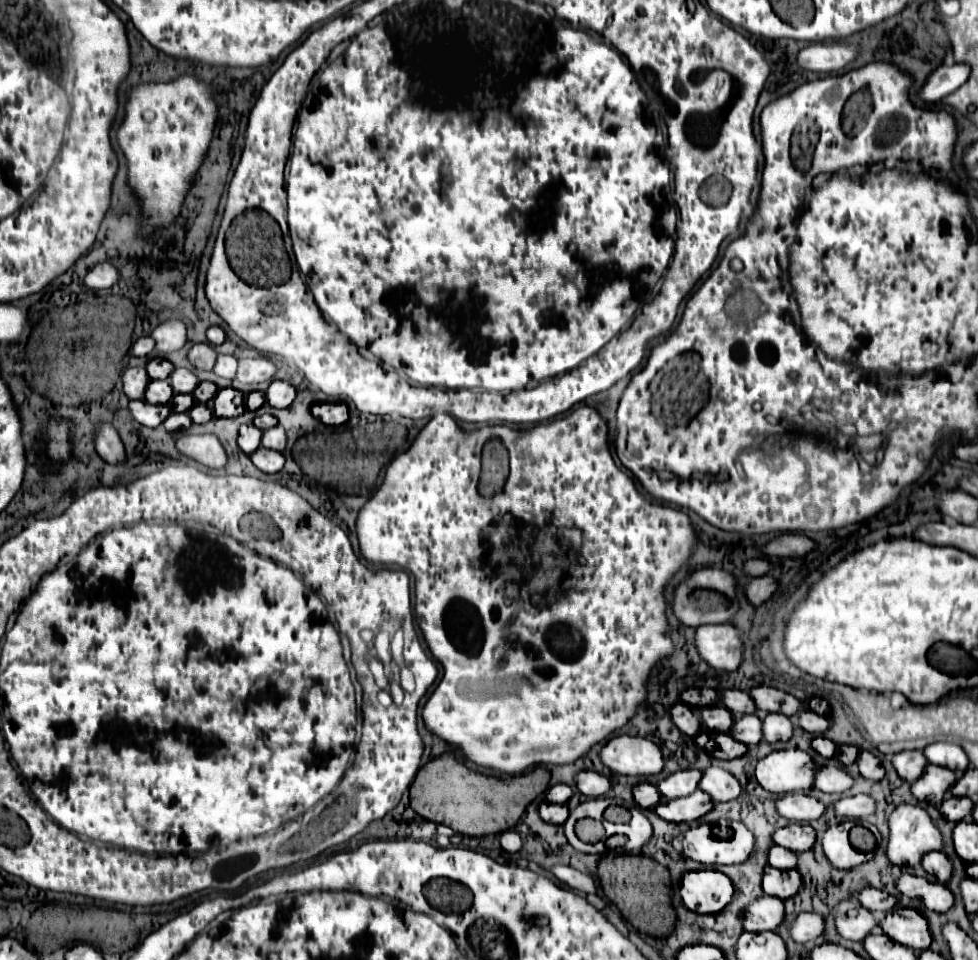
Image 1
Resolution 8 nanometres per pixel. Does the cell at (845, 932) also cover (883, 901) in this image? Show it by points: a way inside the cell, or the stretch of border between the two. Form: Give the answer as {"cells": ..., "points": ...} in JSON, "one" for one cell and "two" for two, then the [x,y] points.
{"cells":"two","points":[[853,899],[856,902],[859,902],[864,908],[867,908],[870,912],[875,914]]}

